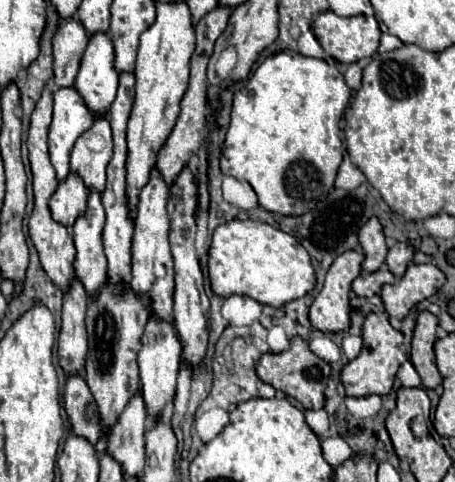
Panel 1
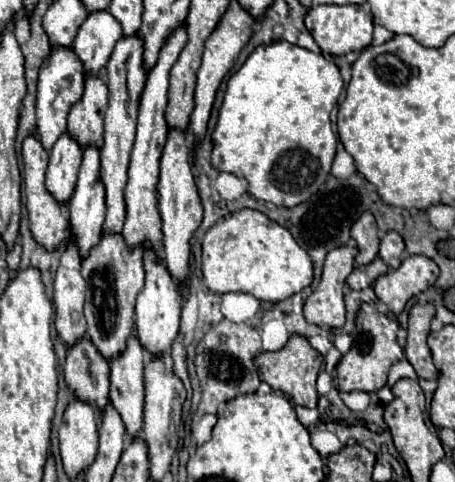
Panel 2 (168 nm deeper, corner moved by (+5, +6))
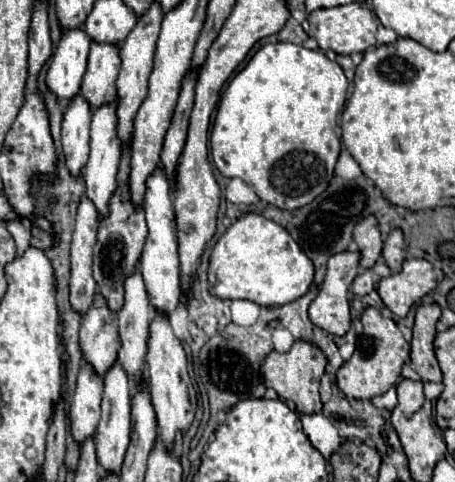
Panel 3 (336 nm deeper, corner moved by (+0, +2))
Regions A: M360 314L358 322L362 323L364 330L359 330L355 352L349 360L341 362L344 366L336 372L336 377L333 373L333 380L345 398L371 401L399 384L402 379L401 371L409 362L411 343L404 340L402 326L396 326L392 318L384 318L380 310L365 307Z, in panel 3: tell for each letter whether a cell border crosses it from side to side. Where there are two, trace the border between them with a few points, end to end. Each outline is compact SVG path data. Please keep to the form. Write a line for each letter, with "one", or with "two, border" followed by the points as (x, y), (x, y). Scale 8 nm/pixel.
A: one

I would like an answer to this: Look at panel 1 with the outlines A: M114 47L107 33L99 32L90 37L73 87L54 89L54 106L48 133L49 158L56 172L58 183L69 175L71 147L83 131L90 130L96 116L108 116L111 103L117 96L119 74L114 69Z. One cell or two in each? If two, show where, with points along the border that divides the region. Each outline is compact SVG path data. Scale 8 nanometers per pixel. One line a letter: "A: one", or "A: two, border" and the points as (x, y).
A: two, border (73, 87), (87, 110), (94, 117)

